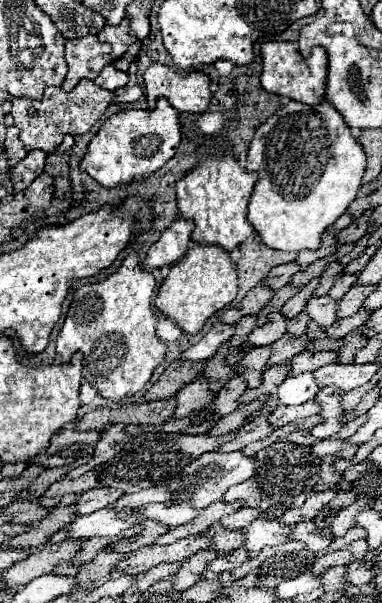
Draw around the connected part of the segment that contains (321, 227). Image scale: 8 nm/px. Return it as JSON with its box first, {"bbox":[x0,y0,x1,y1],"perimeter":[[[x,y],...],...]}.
{"bbox":[246,101,366,251],"perimeter":[[[290,101],[258,127],[248,149],[246,169],[258,173],[258,183],[248,203],[248,221],[260,239],[278,251],[316,251],[322,243],[322,233],[356,199],[366,155],[328,101],[316,107]]]}

